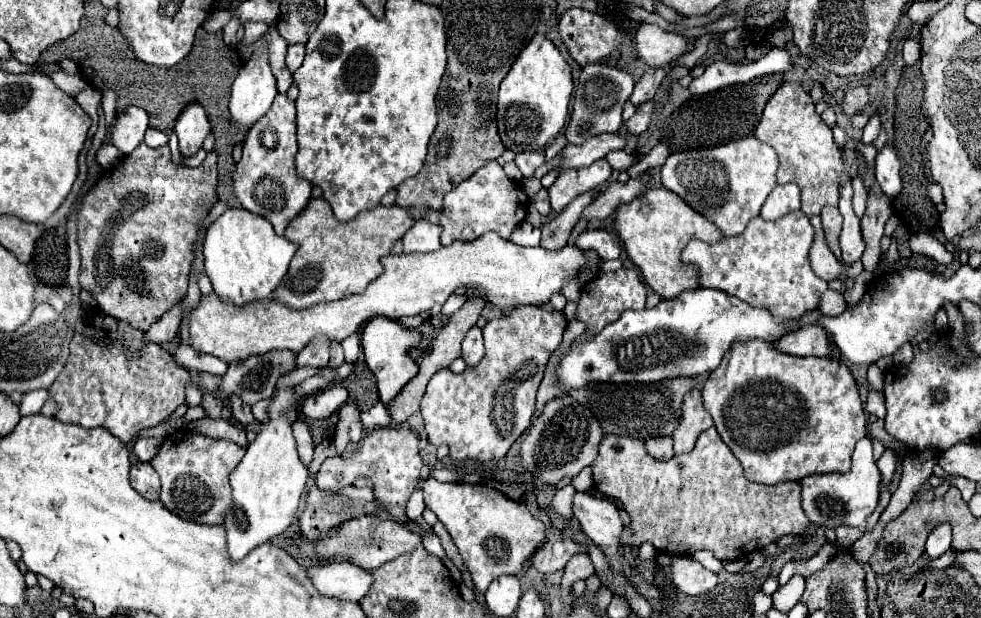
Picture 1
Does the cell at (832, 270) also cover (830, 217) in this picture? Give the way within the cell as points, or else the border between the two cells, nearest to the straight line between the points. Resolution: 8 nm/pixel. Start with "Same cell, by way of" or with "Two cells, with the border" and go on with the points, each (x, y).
Two cells, with the border (820, 215), (821, 225), (824, 231), (824, 236), (826, 236), (828, 248), (836, 255), (836, 258), (838, 260), (842, 260)

